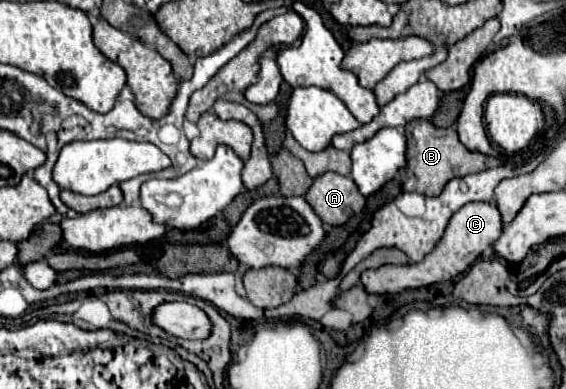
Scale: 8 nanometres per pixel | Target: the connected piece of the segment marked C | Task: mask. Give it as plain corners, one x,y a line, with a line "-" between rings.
468,202
460,210
454,212
440,242
422,262
404,264
404,266
386,264
376,270
366,270
360,276
360,284
364,286
368,294
398,294
406,288
422,288
422,286
430,286
436,282
452,280
458,274
462,274
466,268
470,268
474,260
482,254
482,250
500,238
500,232
502,232
502,218
494,204

